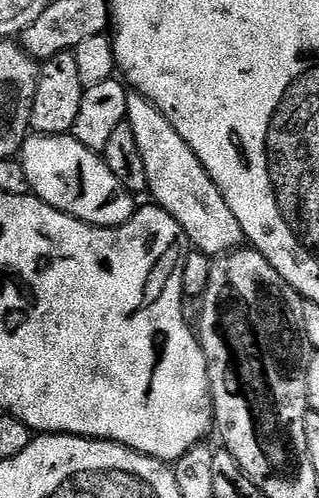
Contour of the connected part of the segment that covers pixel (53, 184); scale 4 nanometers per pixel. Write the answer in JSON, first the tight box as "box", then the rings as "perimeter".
{"box":[20,134,135,227],"perimeter":[[[31,134],[20,152],[20,162],[31,192],[73,219],[83,219],[97,227],[119,227],[134,215],[135,196],[108,169],[101,154],[90,151],[73,134]]]}

